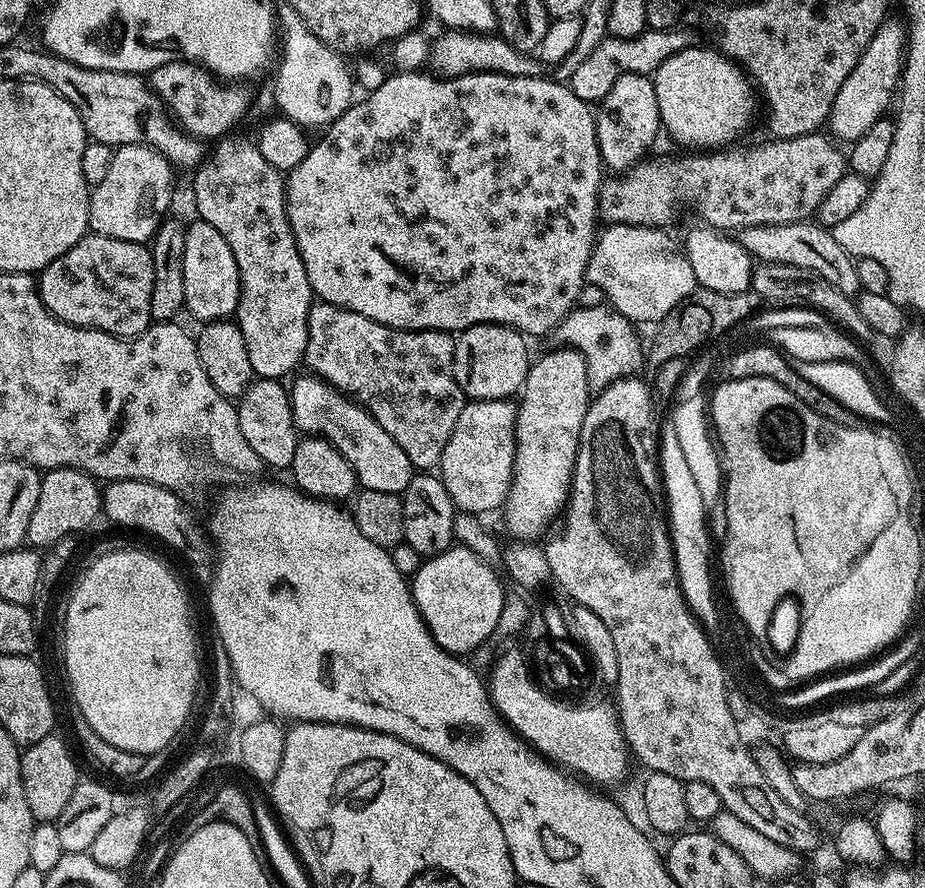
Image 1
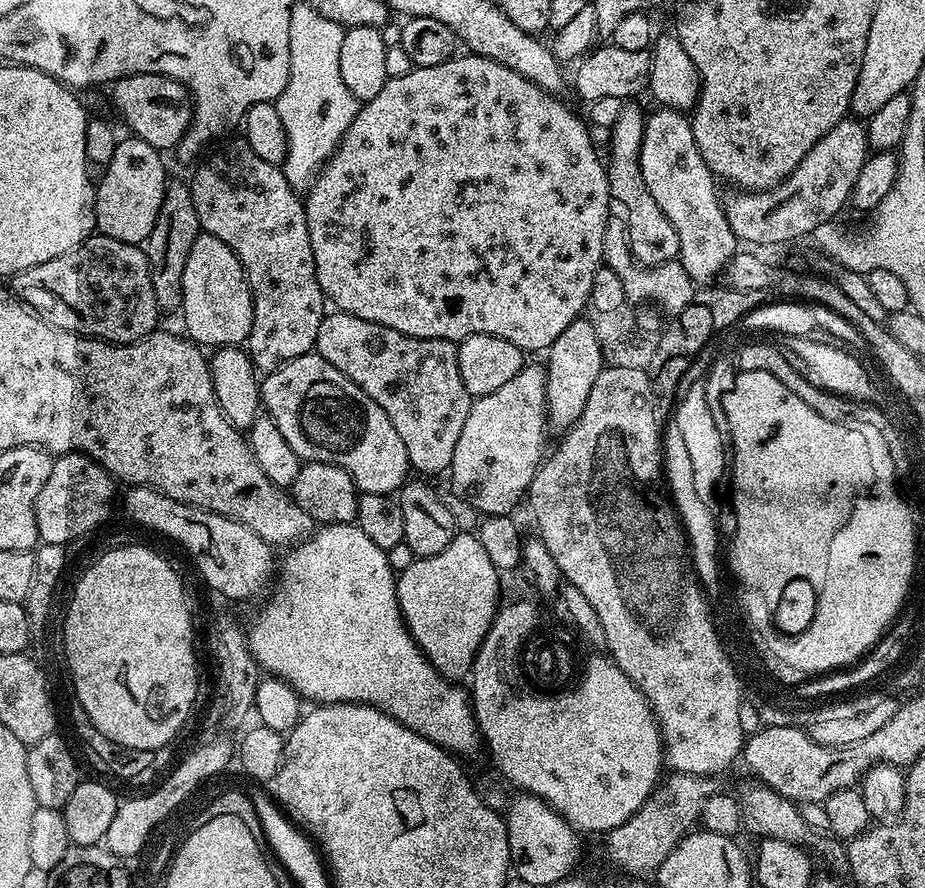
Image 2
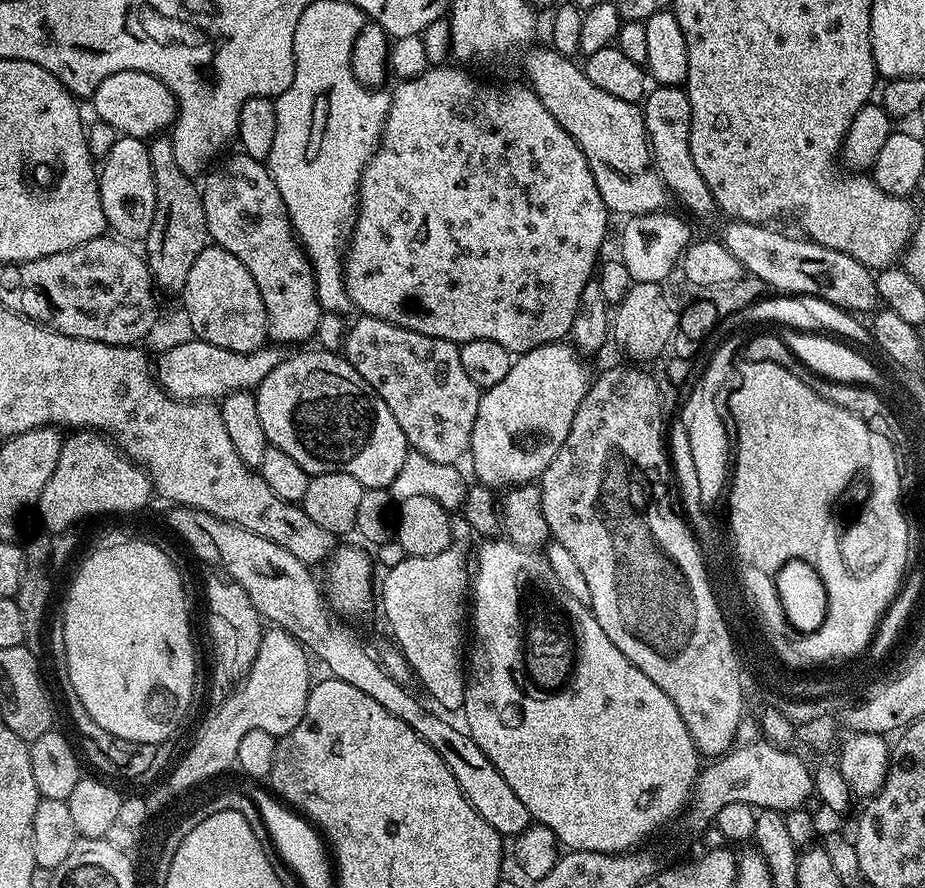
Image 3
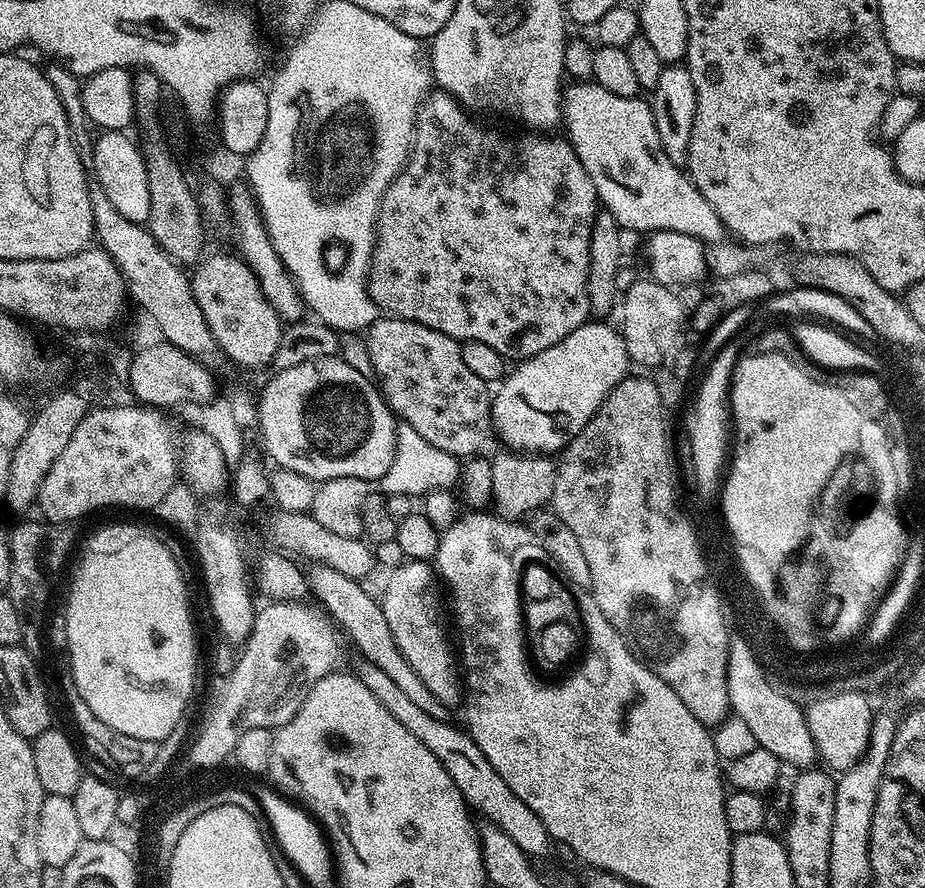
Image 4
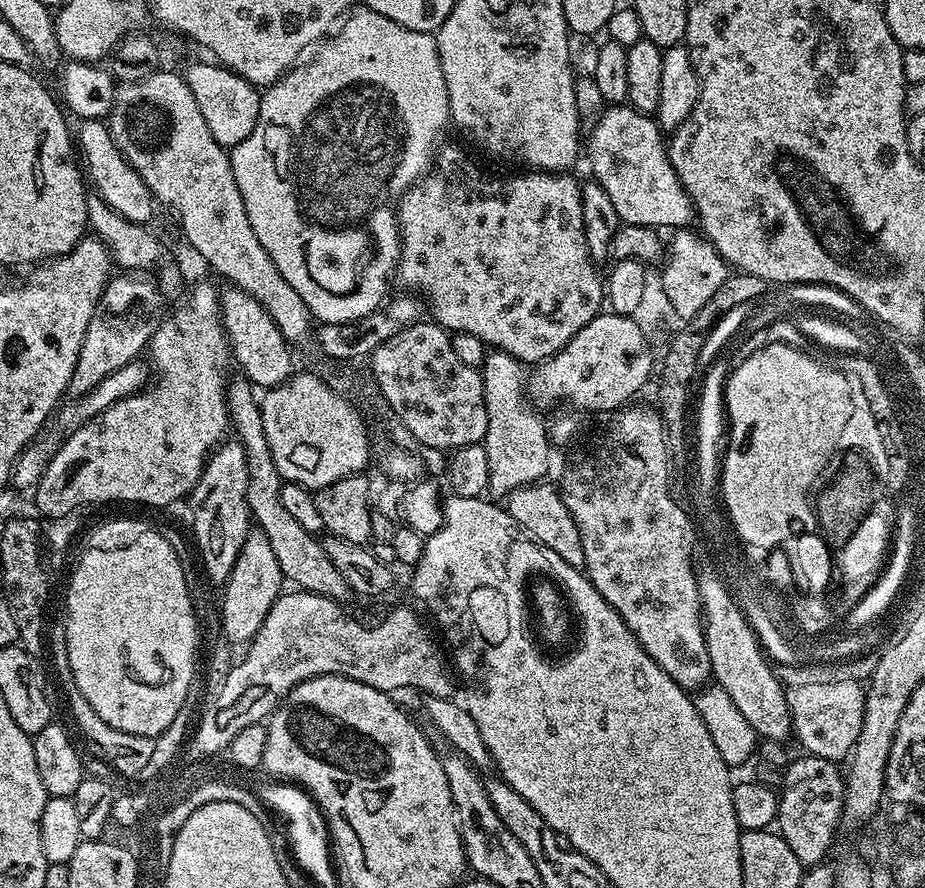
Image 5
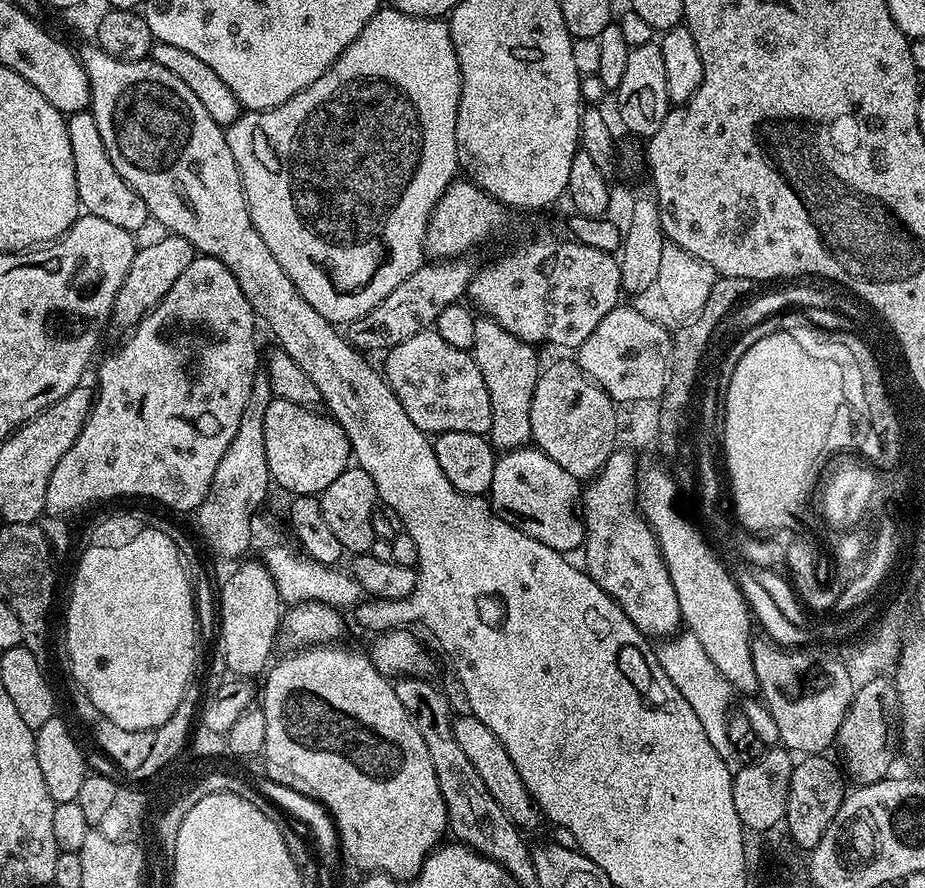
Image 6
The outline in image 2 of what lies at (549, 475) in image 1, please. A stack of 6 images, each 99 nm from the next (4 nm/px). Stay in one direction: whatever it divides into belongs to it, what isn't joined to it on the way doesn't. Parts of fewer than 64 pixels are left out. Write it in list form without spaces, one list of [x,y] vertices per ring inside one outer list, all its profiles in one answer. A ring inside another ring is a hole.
[[[581,318],[570,322],[552,345],[546,349],[546,402],[548,403],[548,422],[553,429],[567,430],[578,422],[582,410],[586,410],[586,398],[594,390],[594,378],[606,367],[606,351],[598,334],[595,333],[593,321]]]

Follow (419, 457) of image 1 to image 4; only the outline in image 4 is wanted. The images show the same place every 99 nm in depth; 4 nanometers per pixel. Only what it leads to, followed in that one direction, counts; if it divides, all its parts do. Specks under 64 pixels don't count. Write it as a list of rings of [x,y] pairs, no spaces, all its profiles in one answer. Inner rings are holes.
[[[385,315],[376,319],[366,330],[370,360],[373,363],[375,383],[385,403],[401,421],[409,423],[431,445],[459,458],[472,458],[488,440],[492,428],[492,396],[489,385],[478,378],[462,362],[461,341],[450,338],[430,326],[399,320]]]

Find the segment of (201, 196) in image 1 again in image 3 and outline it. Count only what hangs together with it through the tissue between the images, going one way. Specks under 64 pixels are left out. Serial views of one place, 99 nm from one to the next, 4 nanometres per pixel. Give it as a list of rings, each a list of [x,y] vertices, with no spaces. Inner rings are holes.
[[[237,152],[236,155],[223,160],[221,159],[205,175],[206,180],[200,188],[205,224],[211,243],[217,248],[230,250],[230,254],[234,254],[234,258],[238,258],[238,262],[242,262],[242,266],[250,270],[258,286],[258,294],[262,294],[262,306],[266,306],[268,340],[280,346],[303,345],[300,344],[303,340],[311,341],[315,337],[322,311],[316,293],[316,275],[312,273],[312,261],[308,259],[303,246],[296,239],[296,231],[292,229],[292,223],[285,212],[285,204],[273,179],[270,178],[267,165],[243,152]]]

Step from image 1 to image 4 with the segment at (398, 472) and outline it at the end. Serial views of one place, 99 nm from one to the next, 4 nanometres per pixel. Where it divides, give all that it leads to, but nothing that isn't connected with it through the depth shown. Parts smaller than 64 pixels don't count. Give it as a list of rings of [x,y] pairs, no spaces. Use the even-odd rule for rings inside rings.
[[[339,355],[318,358],[314,362],[302,362],[302,366],[290,366],[290,370],[276,372],[269,378],[268,385],[258,392],[258,433],[260,432],[261,438],[264,439],[264,448],[268,451],[269,458],[273,460],[273,465],[276,468],[294,470],[294,474],[302,474],[317,482],[330,478],[362,478],[369,482],[379,482],[394,461],[396,425],[394,413],[380,395],[379,387],[373,381],[358,374],[358,371],[354,370],[353,366],[348,366]]]

